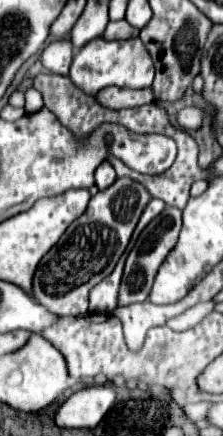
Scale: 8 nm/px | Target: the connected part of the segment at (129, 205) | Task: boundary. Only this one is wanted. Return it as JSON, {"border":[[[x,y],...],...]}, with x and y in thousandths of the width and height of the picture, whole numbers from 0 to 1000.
{"border":[[[520,411],[493,433],[439,438],[395,479],[296,525],[269,553],[188,589],[143,644],[143,681],[242,722],[395,718],[404,663],[511,622],[592,530],[673,461],[664,438],[592,411]]]}

